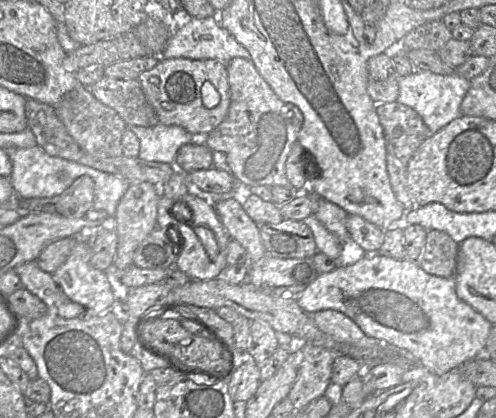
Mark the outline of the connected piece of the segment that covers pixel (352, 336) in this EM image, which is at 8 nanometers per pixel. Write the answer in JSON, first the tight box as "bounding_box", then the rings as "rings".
{"bounding_box":[312,309,382,348],"rings":[[[332,309],[320,310],[314,313],[312,317],[321,331],[331,336],[340,344],[353,345],[359,348],[369,348],[378,343],[382,343],[375,338],[368,337],[353,320],[339,311]]]}

